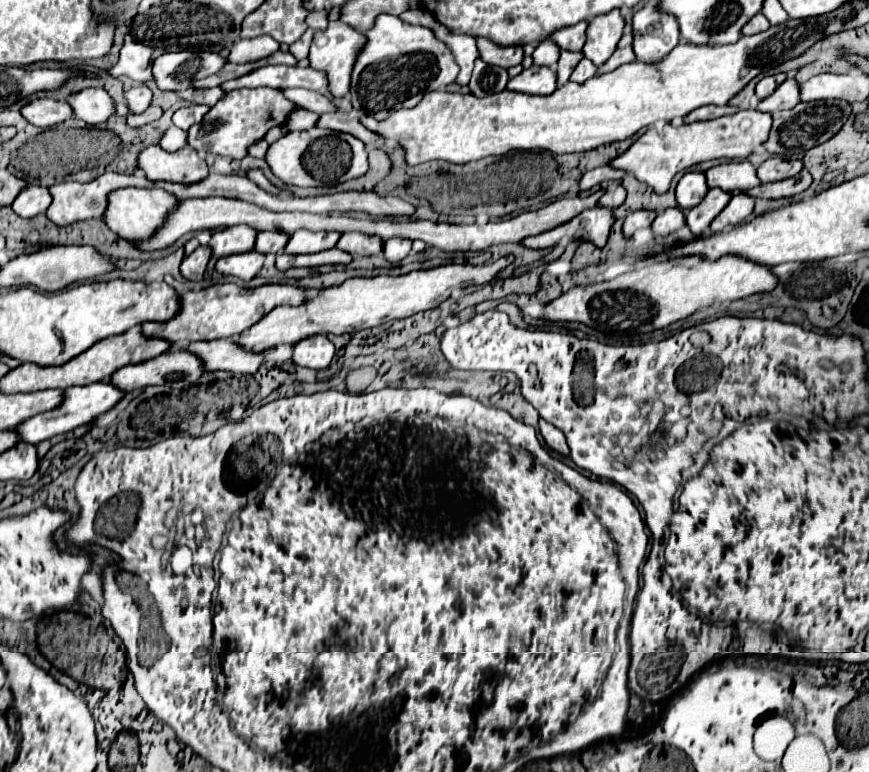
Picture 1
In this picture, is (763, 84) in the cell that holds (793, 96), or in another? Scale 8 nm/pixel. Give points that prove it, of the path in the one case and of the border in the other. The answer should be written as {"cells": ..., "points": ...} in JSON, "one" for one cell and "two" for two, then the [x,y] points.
{"cells":"two","points":[[757,100],[762,100],[763,98],[770,96],[777,89],[777,86],[781,85],[787,79]]}

